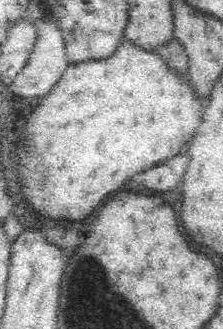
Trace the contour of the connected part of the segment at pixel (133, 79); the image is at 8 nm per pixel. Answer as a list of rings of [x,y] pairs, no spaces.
[[[123,41],[117,52],[109,60],[81,62],[80,65],[70,65],[63,73],[63,76],[51,88],[50,92],[37,100],[33,112],[27,116],[27,122],[21,130],[21,138],[17,142],[17,176],[19,176],[19,186],[23,198],[29,202],[31,208],[37,210],[43,218],[57,220],[61,222],[79,222],[87,218],[89,214],[95,212],[97,204],[101,204],[105,198],[111,198],[113,192],[117,193],[125,182],[129,182],[135,174],[143,174],[155,166],[163,164],[168,158],[179,154],[182,143],[188,142],[193,138],[196,128],[199,126],[205,105],[198,102],[194,97],[193,90],[189,88],[189,83],[185,77],[177,77],[177,73],[170,73],[162,59],[155,53],[147,53],[139,50],[130,42]]]

